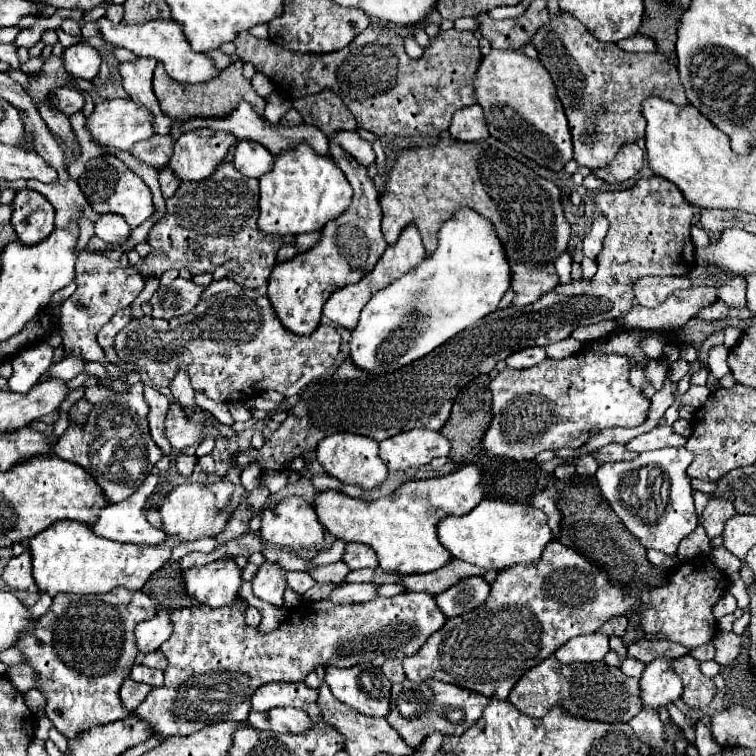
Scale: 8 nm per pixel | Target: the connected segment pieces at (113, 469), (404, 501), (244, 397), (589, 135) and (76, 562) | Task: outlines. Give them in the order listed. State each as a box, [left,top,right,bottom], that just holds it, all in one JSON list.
[[53,384,163,502],[315,464,485,574],[115,278,341,402],[533,12,689,170],[29,520,179,598]]

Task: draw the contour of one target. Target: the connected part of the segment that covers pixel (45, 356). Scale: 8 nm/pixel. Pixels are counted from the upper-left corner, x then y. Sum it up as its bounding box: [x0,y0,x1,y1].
[9,342,53,394]

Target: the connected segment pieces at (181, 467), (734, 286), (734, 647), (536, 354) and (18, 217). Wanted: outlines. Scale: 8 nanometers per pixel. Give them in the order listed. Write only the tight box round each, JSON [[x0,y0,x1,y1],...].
[[175,454,197,476],[719,278,745,308],[715,632,741,666],[505,348,547,370],[11,190,55,246]]

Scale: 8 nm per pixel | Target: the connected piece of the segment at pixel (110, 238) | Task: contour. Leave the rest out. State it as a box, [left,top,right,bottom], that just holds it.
[95,214,131,244]

